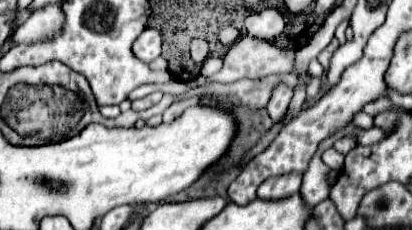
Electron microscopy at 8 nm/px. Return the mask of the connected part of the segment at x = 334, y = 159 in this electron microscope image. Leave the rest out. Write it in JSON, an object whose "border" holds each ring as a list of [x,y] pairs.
{"border":[[[329,148],[327,152],[323,152],[323,162],[327,164],[327,166],[331,166],[333,170],[341,170],[341,166],[343,166],[343,154],[339,154],[335,148]]]}

